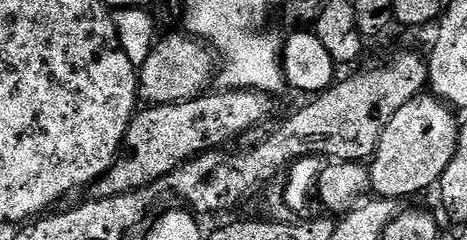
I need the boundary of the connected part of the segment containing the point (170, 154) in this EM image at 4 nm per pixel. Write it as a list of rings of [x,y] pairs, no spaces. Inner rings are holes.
[[[220,89],[219,94],[211,93],[204,92],[198,98],[190,98],[177,104],[140,109],[125,132],[115,163],[91,183],[90,197],[112,198],[154,187],[190,158],[206,154],[208,150],[226,147],[230,138],[261,125],[271,114],[272,99],[257,90]]]

